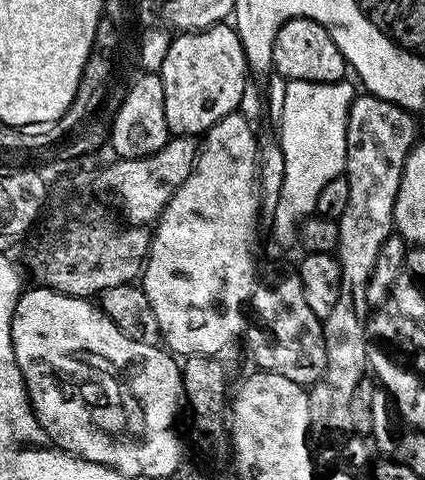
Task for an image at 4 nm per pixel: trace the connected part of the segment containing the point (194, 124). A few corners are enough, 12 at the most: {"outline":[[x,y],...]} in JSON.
{"outline":[[230,24],[174,36],[160,73],[174,136],[205,135],[248,85]]}

